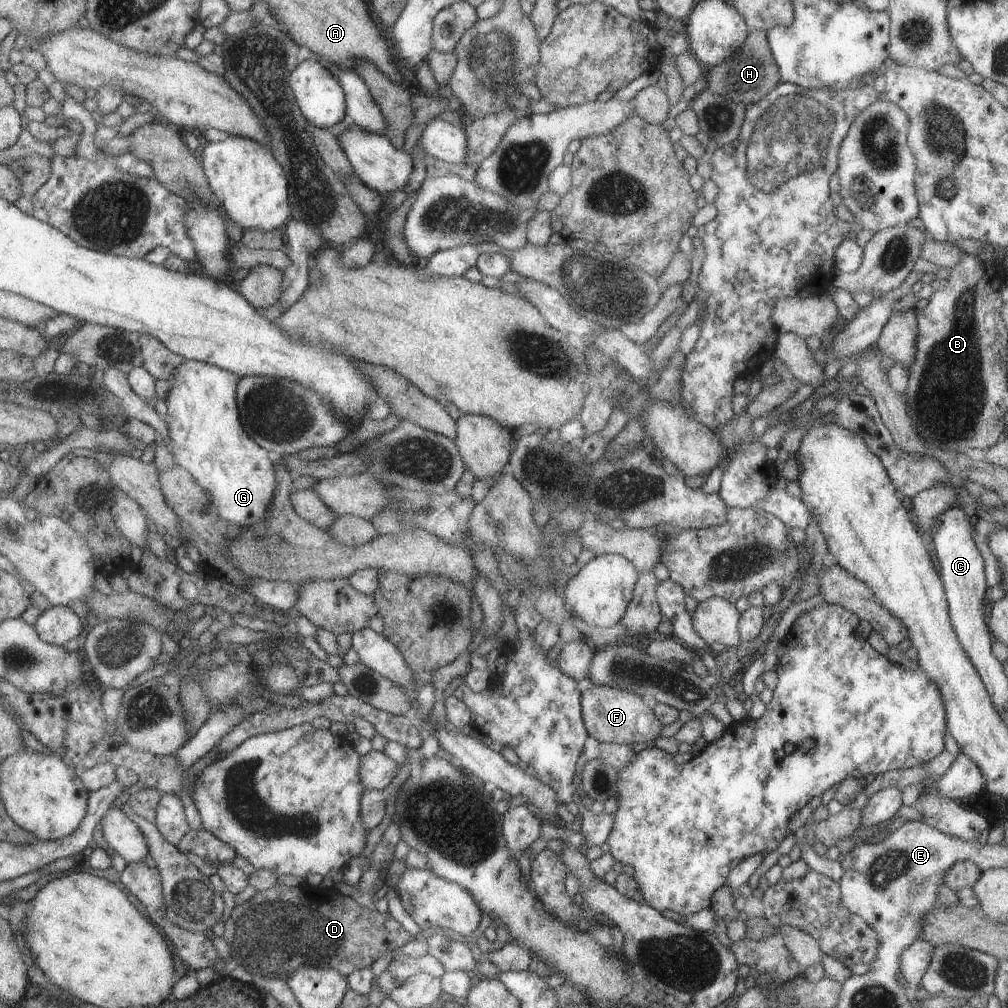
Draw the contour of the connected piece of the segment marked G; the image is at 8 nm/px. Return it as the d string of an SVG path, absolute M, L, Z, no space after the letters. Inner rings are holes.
M189 359L176 368L172 379L170 391L166 392L166 413L163 418L170 439L167 447L173 455L174 464L187 470L193 480L209 495L221 518L241 529L260 523L272 507L276 485L273 456L262 449L241 426L235 394L239 377L215 365Z

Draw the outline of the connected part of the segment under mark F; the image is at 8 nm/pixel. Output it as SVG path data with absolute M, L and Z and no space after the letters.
M584 684L580 693L580 709L586 733L599 743L647 744L659 737L664 726L640 696L608 686Z

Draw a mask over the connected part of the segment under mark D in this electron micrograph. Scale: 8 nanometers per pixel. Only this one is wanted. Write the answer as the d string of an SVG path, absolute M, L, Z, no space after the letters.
M275 884L264 891L257 891L248 900L243 902L236 902L235 906L229 914L229 918L224 921L224 931L222 938L228 944L228 956L234 963L241 968L249 972L255 979L257 978L279 978L283 981L286 980L289 973L296 971L298 968L307 966L309 964L315 967L321 967L322 969L336 970L341 976L346 977L351 974L355 969L362 969L370 967L379 956L383 956L386 952L396 953L412 936L401 927L399 922L395 921L388 912L379 913L378 911L371 912L371 910L354 902L349 896L343 895L340 892L336 892L332 889L322 889L318 887L312 887L308 884L300 884L294 887L287 885Z

